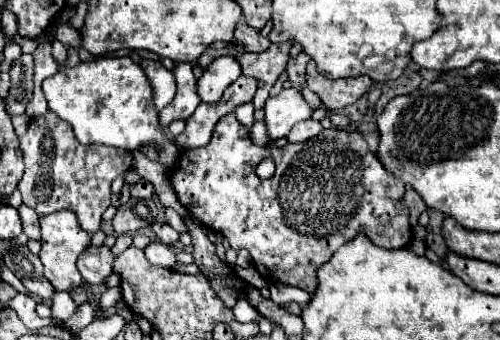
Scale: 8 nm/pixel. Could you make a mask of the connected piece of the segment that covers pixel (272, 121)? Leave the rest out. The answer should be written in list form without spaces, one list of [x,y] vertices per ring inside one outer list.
[[[281,90],[277,96],[267,98],[265,102],[265,124],[267,136],[271,140],[283,138],[297,122],[311,118],[313,108],[303,100],[303,96],[295,90]]]

